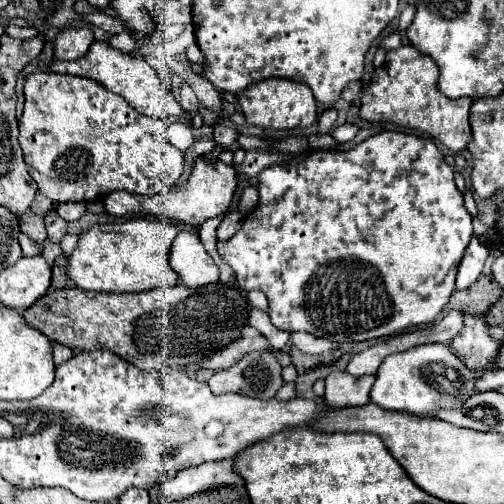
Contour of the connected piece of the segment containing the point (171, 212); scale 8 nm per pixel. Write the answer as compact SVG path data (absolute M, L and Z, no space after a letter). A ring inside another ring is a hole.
M198 156L192 168L190 178L174 190L160 192L154 196L136 196L124 190L110 192L104 198L104 208L112 216L126 216L126 214L160 214L172 220L180 220L188 226L200 226L208 218L224 214L232 202L236 190L236 172L232 166L226 166L220 160L208 160L206 156Z

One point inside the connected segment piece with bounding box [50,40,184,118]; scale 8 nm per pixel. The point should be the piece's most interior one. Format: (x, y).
(128, 75)

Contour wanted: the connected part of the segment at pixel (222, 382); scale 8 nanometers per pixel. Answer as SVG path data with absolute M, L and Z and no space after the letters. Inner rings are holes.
M252 352L228 370L212 374L208 386L214 394L236 392L250 398L270 400L276 396L282 382L282 366L274 358L274 352Z

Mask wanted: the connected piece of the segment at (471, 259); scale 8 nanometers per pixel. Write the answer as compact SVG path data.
M476 236L470 240L468 248L466 248L466 254L462 258L462 262L458 264L458 278L456 278L456 288L458 290L466 290L470 288L480 272L482 272L482 266L488 258L488 252L490 252L490 246L480 242Z

